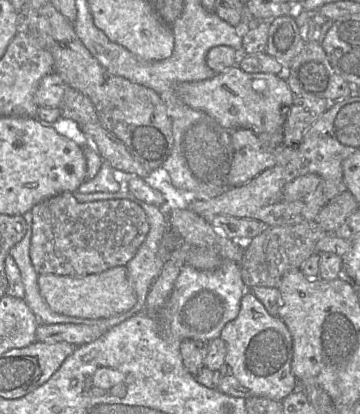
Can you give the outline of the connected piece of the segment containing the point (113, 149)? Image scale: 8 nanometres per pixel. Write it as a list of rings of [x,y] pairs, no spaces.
[[[100,121],[88,123],[81,128],[94,139],[103,160],[108,161],[115,169],[135,174],[143,179],[152,171],[134,159],[125,144],[108,131]]]

